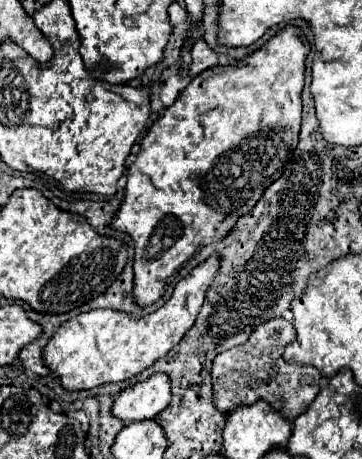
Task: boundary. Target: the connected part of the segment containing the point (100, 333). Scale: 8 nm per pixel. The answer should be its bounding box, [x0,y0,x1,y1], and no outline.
[43,256,219,390]

